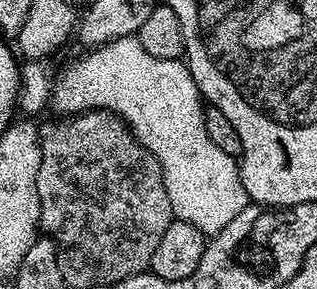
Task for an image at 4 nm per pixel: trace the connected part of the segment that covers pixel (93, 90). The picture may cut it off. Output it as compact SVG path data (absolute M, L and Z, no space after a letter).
M133 35L113 39L103 47L93 48L79 63L72 64L59 79L57 76L53 80L50 103L62 117L80 115L84 111L111 111L118 116L138 138L140 145L156 157L164 177L164 189L168 189L174 219L196 225L203 235L213 237L228 225L228 221L232 221L232 217L236 217L236 213L247 207L239 160L224 153L224 149L219 149L212 137L208 137L204 103L190 68L182 59L152 57L152 53L144 53L144 45L140 45Z

